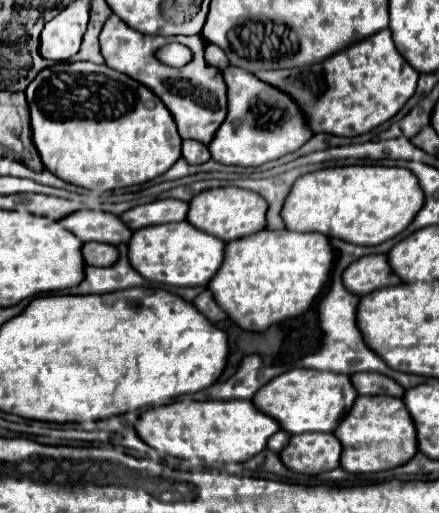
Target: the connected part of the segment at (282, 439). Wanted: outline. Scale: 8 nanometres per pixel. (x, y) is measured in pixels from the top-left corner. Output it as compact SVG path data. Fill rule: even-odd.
M278 430L278 432L268 440L268 450L280 452L280 450L288 444L288 440L290 440L290 436L288 436L284 430Z

